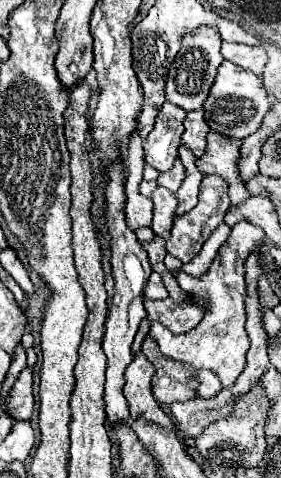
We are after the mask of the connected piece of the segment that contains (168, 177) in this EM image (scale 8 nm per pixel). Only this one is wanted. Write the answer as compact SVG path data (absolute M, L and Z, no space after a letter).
M177 157L177 159L175 159L175 165L173 165L169 171L159 173L157 185L163 185L163 187L167 187L171 193L177 193L179 185L183 183L183 179L185 179L185 167L183 167L181 159Z

